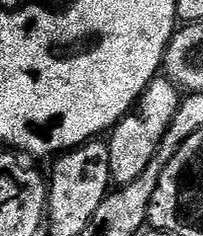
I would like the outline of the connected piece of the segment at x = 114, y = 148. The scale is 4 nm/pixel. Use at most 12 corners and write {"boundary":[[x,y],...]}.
{"boundary":[[157,75],[107,137],[113,185],[158,154],[182,99]]}

